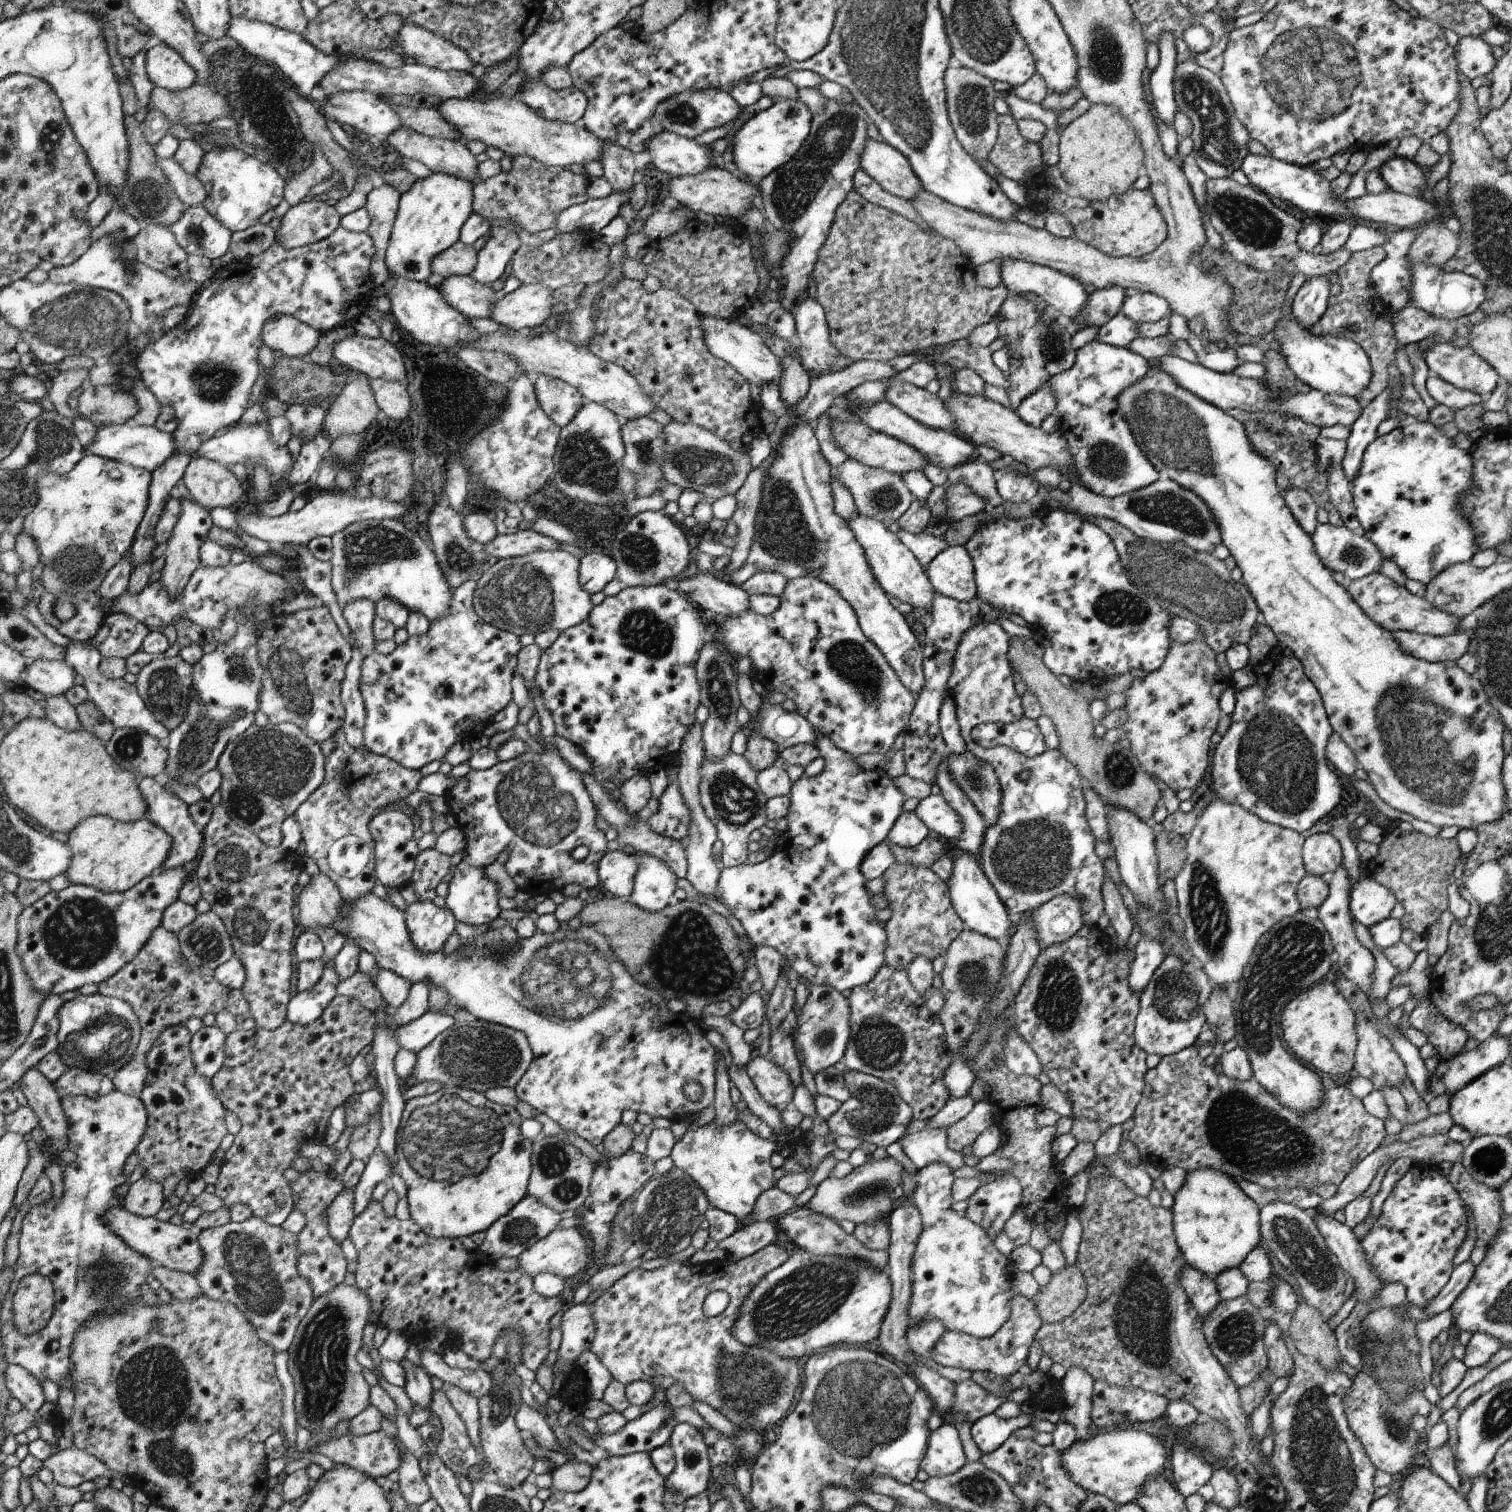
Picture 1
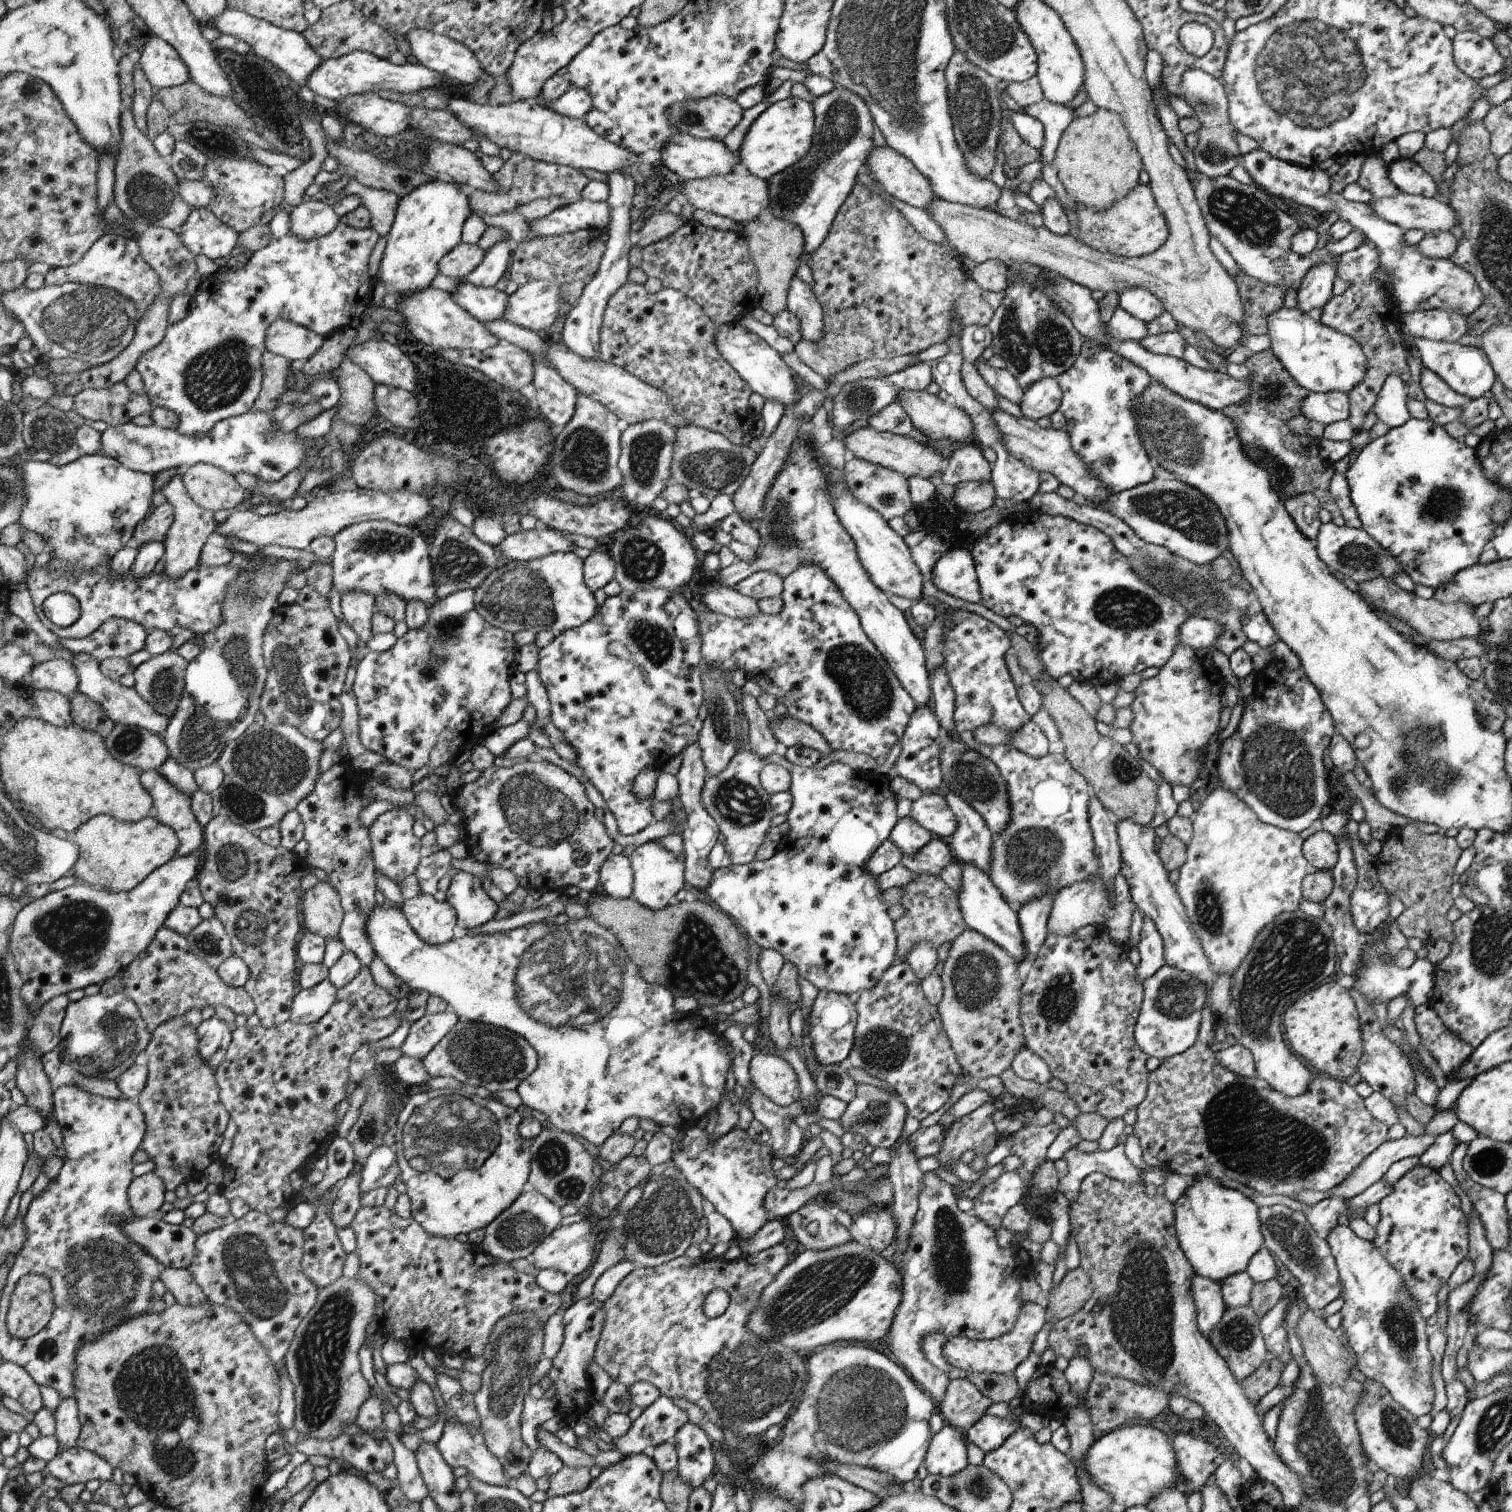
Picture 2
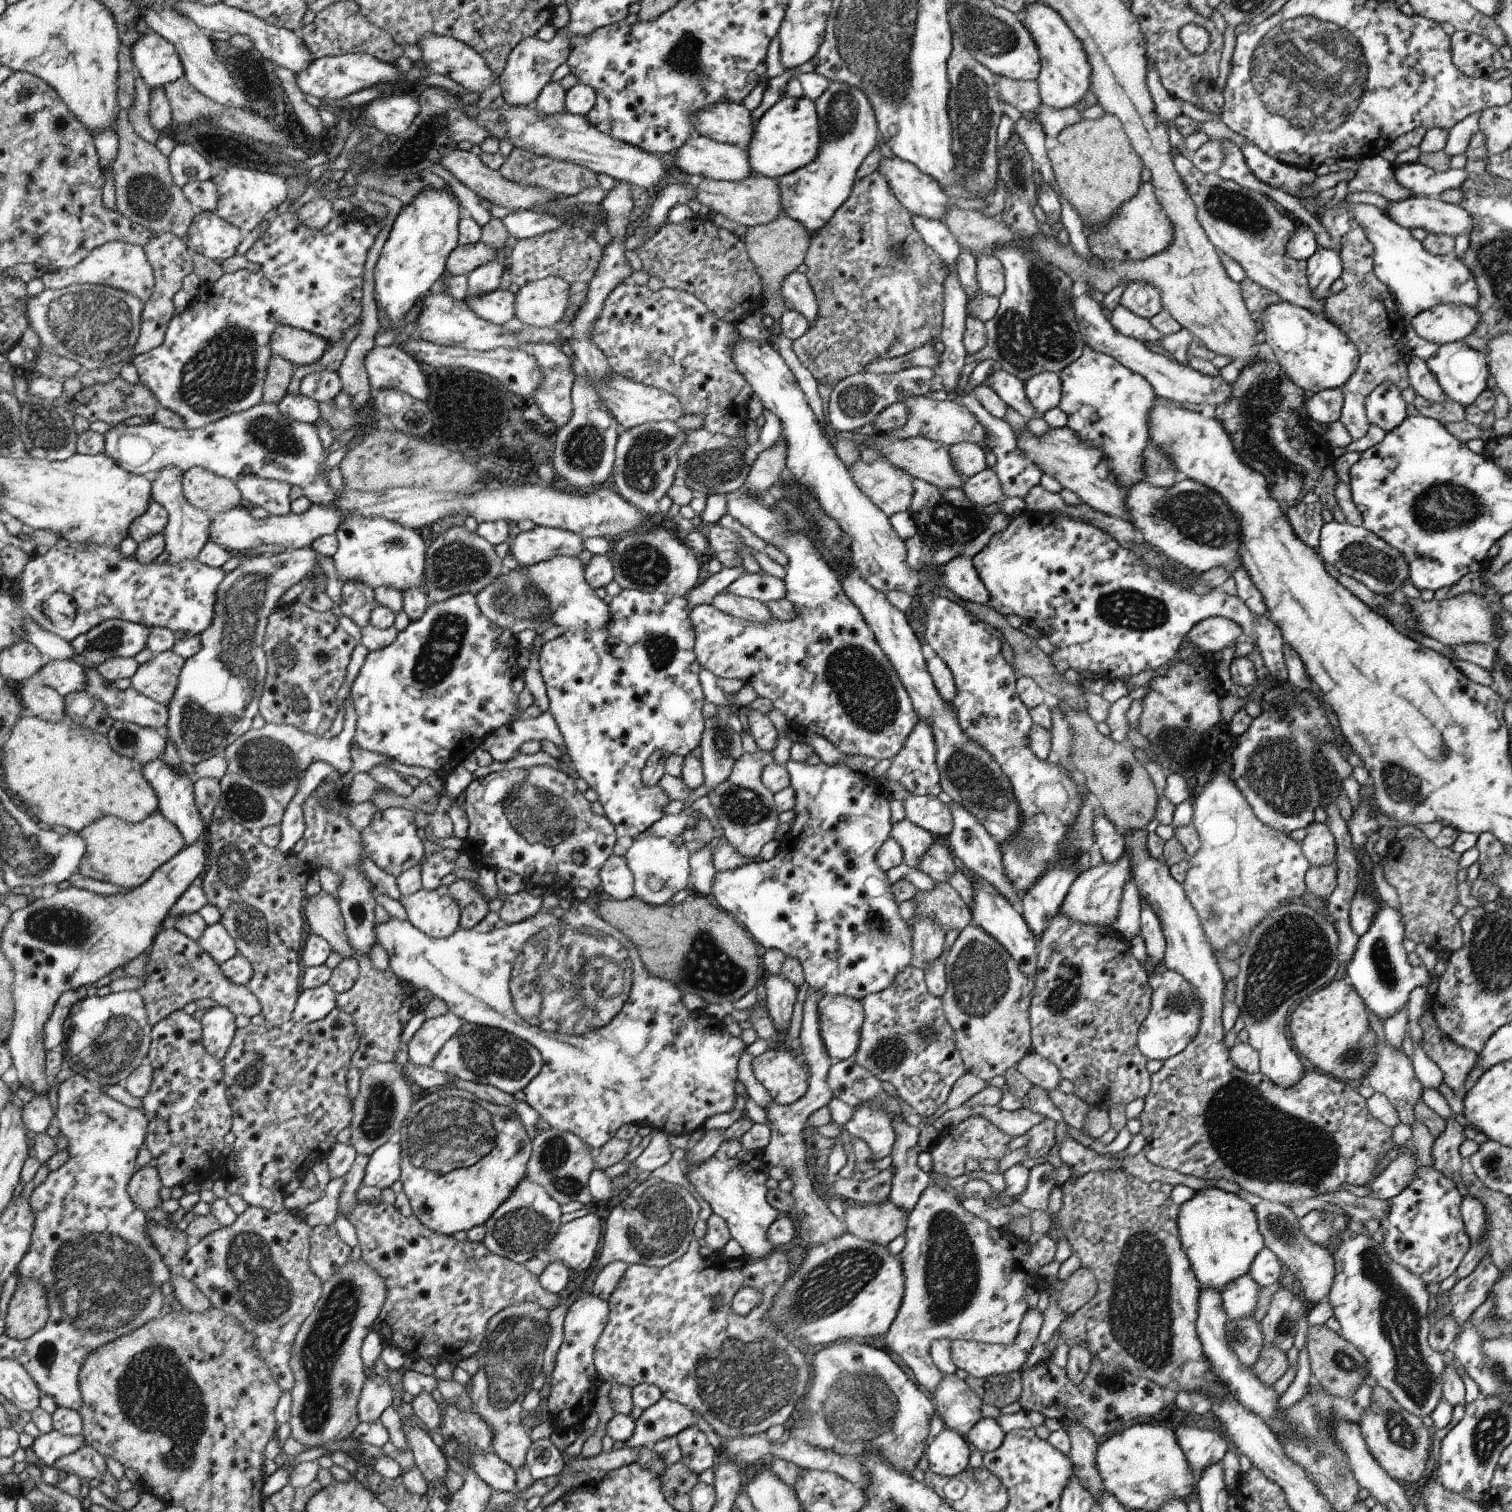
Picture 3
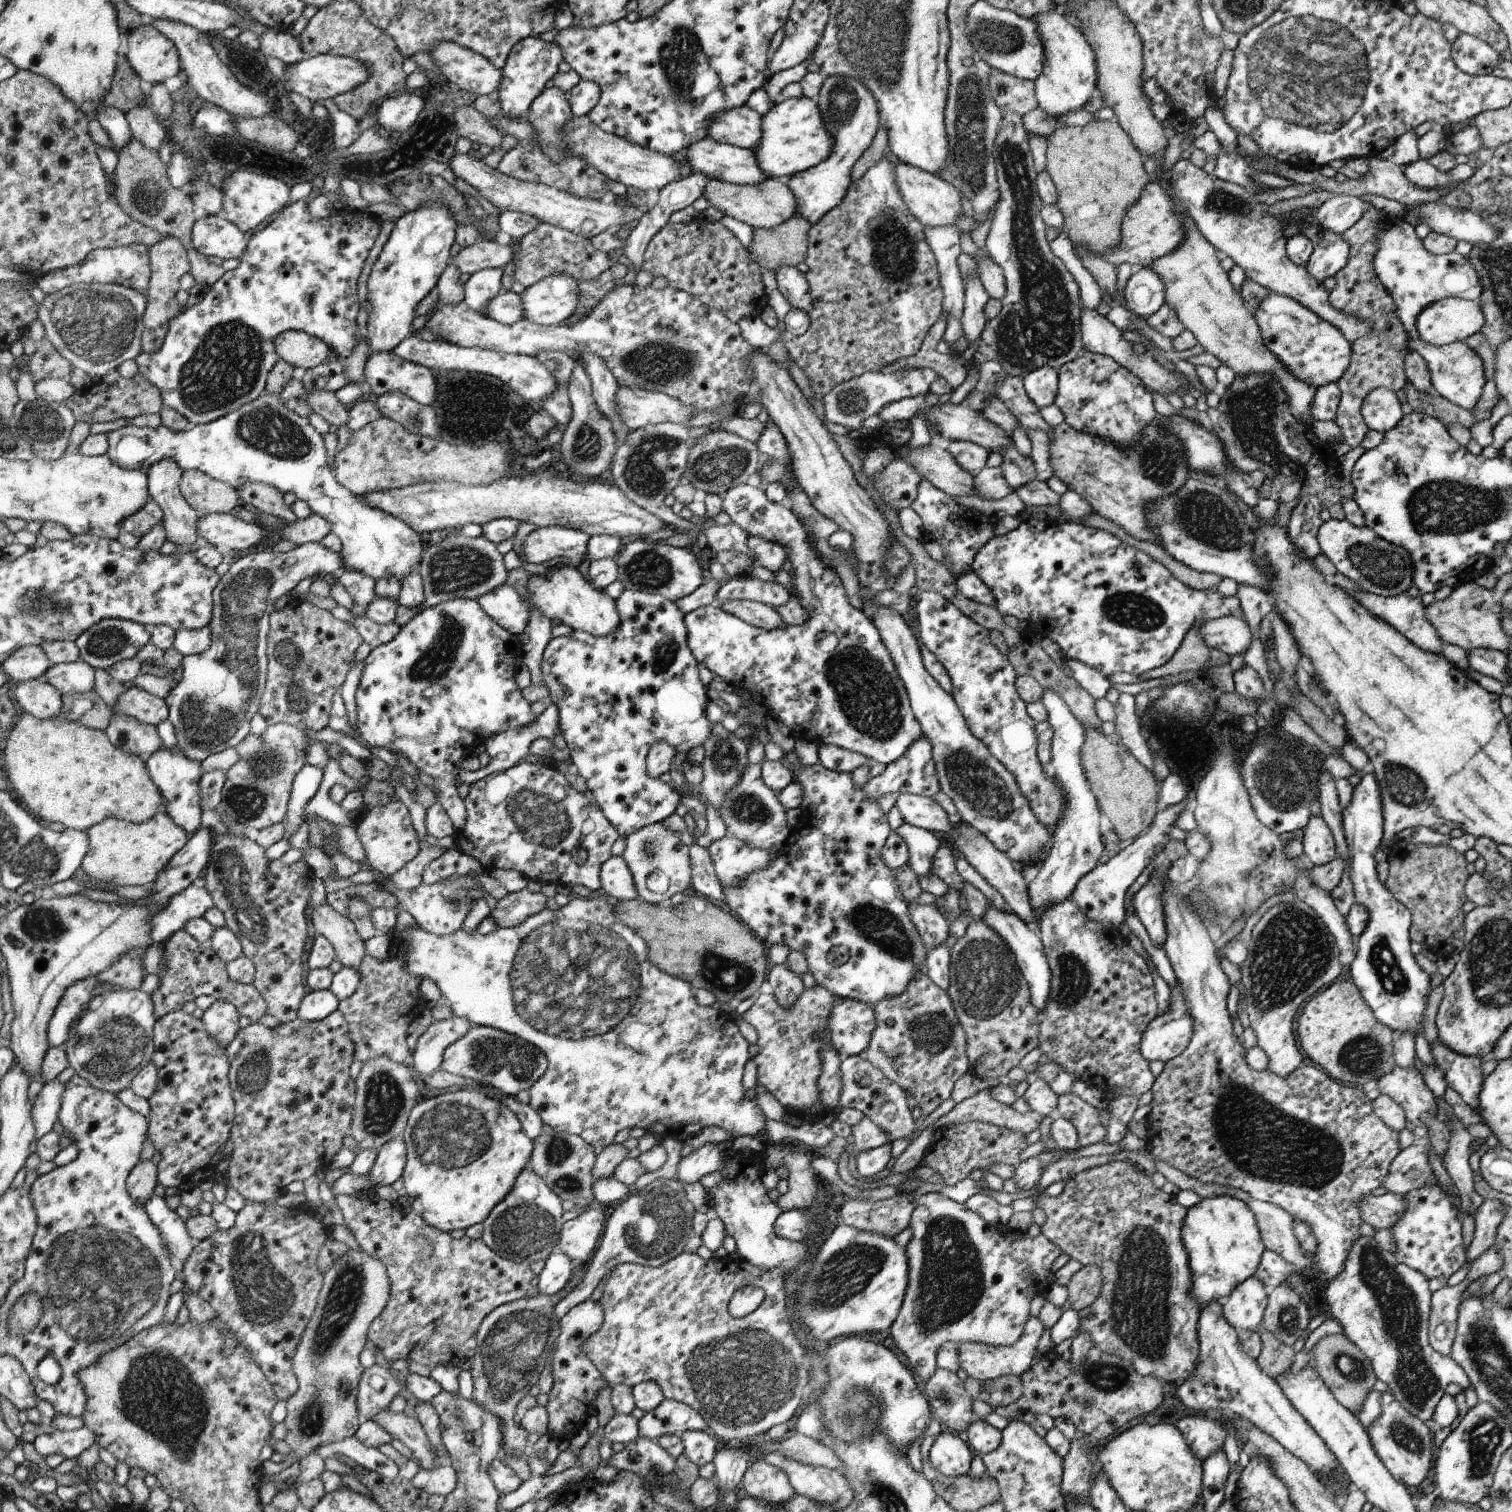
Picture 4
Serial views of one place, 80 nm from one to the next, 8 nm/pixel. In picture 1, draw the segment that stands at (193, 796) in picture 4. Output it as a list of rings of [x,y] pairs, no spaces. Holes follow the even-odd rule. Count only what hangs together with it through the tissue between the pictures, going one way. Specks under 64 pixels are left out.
[[[146,776],[141,778],[139,786],[149,805],[146,817],[170,833],[175,840],[171,854],[163,864],[163,869],[185,867],[188,863],[194,862],[200,856],[204,838],[202,830],[191,816],[189,805],[168,790],[162,779]]]

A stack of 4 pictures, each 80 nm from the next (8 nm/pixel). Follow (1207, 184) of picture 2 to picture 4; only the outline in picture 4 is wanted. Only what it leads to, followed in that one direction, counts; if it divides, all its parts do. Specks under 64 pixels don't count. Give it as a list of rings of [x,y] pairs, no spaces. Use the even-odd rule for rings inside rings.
[[[1182,157],[1170,169],[1169,179],[1171,191],[1185,204],[1202,236],[1217,248],[1221,256],[1230,256],[1236,265],[1240,265],[1248,279],[1309,308],[1322,320],[1338,327],[1351,344],[1371,331],[1369,321],[1337,311],[1330,304],[1325,287],[1313,278],[1304,265],[1297,265],[1288,258],[1284,220],[1268,213],[1270,203],[1257,201],[1257,196],[1250,189],[1223,181]]]

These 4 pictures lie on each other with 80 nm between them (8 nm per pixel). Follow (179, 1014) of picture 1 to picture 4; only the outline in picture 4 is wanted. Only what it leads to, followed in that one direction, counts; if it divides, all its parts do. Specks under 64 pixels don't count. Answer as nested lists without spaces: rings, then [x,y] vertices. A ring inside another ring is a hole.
[[[184,929],[177,930],[170,935],[161,947],[163,947],[164,969],[158,969],[160,986],[151,993],[157,1019],[168,1013],[179,1011],[186,1002],[196,1000],[202,994],[214,996],[221,1001],[228,1001],[237,1008],[240,1017],[246,1016],[251,1019],[252,1023],[256,1023],[267,1013],[267,1001],[259,989],[252,984],[247,985],[232,980],[227,973],[227,963],[208,945],[200,943],[195,937],[184,932]]]

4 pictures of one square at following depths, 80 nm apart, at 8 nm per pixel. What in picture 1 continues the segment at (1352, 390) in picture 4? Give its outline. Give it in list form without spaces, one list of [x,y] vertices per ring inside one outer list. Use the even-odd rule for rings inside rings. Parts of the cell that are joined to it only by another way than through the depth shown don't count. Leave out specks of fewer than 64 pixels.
[[[1381,246],[1353,253],[1348,258],[1348,262],[1336,270],[1340,276],[1342,292],[1338,296],[1330,297],[1326,311],[1320,320],[1311,327],[1312,332],[1317,336],[1332,334],[1332,336],[1342,336],[1356,342],[1368,356],[1373,378],[1370,378],[1370,384],[1366,388],[1362,388],[1355,397],[1358,404],[1362,406],[1362,410],[1376,396],[1380,396],[1389,385],[1388,368],[1390,368],[1390,364],[1396,363],[1396,350],[1399,347],[1398,340],[1394,336],[1394,326],[1392,326],[1395,311],[1380,299],[1371,280],[1372,270],[1380,262],[1383,262],[1384,258],[1386,258],[1386,252]]]

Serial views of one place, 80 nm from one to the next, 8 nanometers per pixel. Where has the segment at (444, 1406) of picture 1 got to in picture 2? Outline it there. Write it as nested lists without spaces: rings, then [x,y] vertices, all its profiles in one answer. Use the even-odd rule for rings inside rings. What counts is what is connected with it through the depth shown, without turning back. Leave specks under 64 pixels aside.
[[[450,1414],[446,1420],[442,1437],[438,1440],[436,1447],[442,1450],[444,1460],[446,1460],[446,1463],[452,1469],[458,1467],[466,1468],[469,1477],[476,1478],[476,1480],[492,1486],[508,1488],[513,1485],[510,1478],[506,1478],[506,1472],[504,1472],[504,1468],[502,1468],[502,1462],[488,1450],[481,1439],[472,1437],[469,1432],[466,1432],[464,1425]]]

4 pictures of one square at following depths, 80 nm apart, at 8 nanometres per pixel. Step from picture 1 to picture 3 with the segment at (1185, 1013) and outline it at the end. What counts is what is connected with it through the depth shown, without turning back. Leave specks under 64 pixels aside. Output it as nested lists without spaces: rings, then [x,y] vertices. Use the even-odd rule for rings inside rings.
[[[1169,969],[1155,972],[1150,975],[1150,986],[1153,991],[1150,1014],[1140,1026],[1137,1044],[1146,1059],[1164,1062],[1183,1052],[1196,1037],[1200,1025],[1200,1004],[1192,984],[1188,984],[1188,980],[1184,980],[1178,972]]]

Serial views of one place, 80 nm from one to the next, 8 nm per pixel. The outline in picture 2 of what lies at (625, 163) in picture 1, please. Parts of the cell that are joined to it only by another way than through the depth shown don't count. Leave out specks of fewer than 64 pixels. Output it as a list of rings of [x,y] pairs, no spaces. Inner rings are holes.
[[[607,174],[609,196],[606,198],[608,206],[610,206],[610,222],[606,226],[608,230],[608,241],[605,243],[606,251],[602,256],[598,271],[590,283],[584,288],[582,296],[578,300],[578,304],[568,312],[564,330],[559,336],[563,344],[570,348],[572,352],[579,354],[584,358],[594,358],[598,360],[603,358],[603,353],[600,349],[600,330],[602,327],[603,316],[607,308],[610,296],[618,291],[628,281],[628,274],[631,268],[629,264],[629,253],[633,241],[633,234],[631,233],[631,219],[630,210],[632,205],[632,198],[634,197],[634,190],[636,184],[630,174]]]

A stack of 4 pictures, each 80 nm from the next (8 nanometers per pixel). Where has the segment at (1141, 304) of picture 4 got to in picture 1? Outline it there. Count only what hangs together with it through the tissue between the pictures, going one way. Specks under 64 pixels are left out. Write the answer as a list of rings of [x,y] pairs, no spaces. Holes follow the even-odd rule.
[[[1128,291],[1120,308],[1129,320],[1136,323],[1156,323],[1164,316],[1170,316],[1168,302],[1150,292]]]

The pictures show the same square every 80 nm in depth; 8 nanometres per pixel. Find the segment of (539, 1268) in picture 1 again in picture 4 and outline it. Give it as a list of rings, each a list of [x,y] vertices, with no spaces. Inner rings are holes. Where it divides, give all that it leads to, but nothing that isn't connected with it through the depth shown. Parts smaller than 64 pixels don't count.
[[[586,1206],[584,1213],[564,1223],[557,1250],[566,1253],[574,1262],[586,1262],[594,1256],[598,1246],[598,1236],[603,1236],[606,1216],[600,1210]]]

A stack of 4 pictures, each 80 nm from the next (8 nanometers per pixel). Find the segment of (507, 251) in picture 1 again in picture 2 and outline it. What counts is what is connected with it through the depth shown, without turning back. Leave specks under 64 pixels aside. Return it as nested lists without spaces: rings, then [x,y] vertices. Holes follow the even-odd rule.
[[[508,239],[494,244],[485,251],[485,258],[480,265],[465,279],[479,287],[495,287],[508,268],[513,251],[508,248]]]

